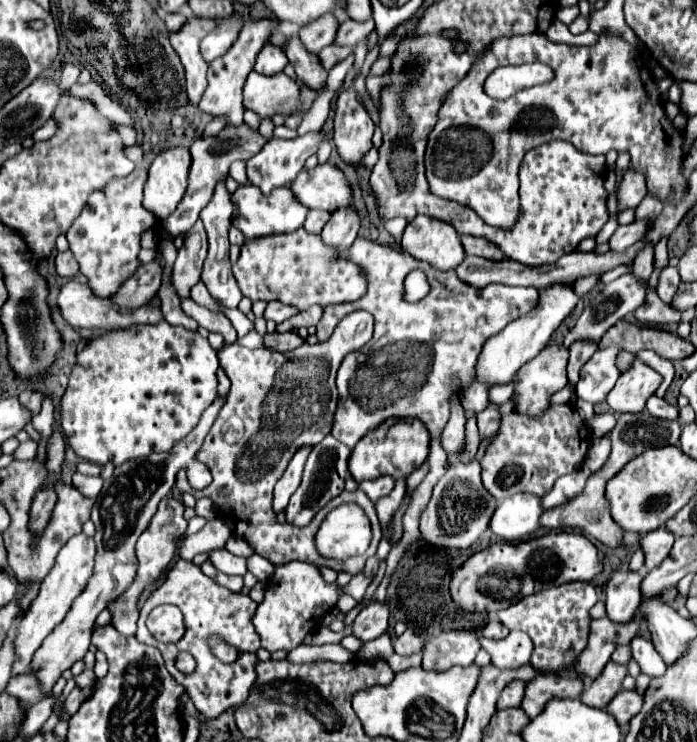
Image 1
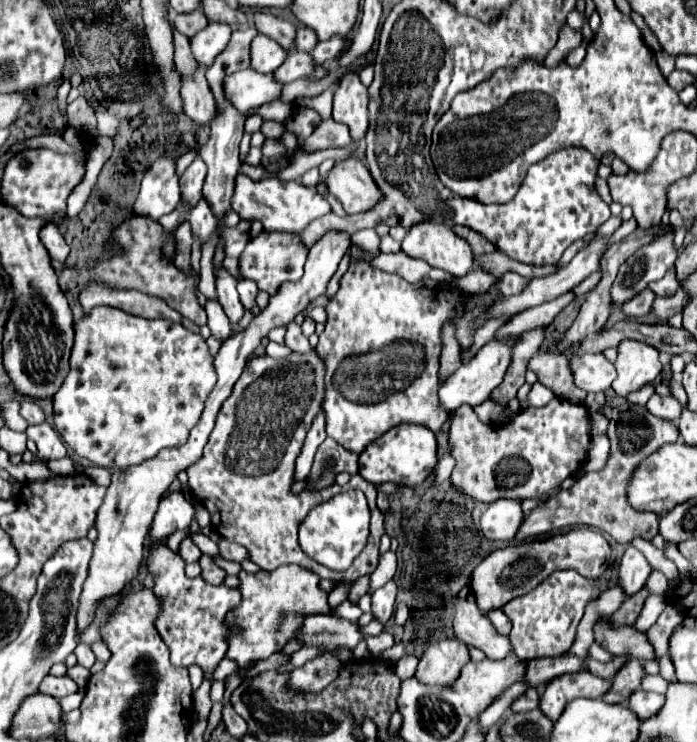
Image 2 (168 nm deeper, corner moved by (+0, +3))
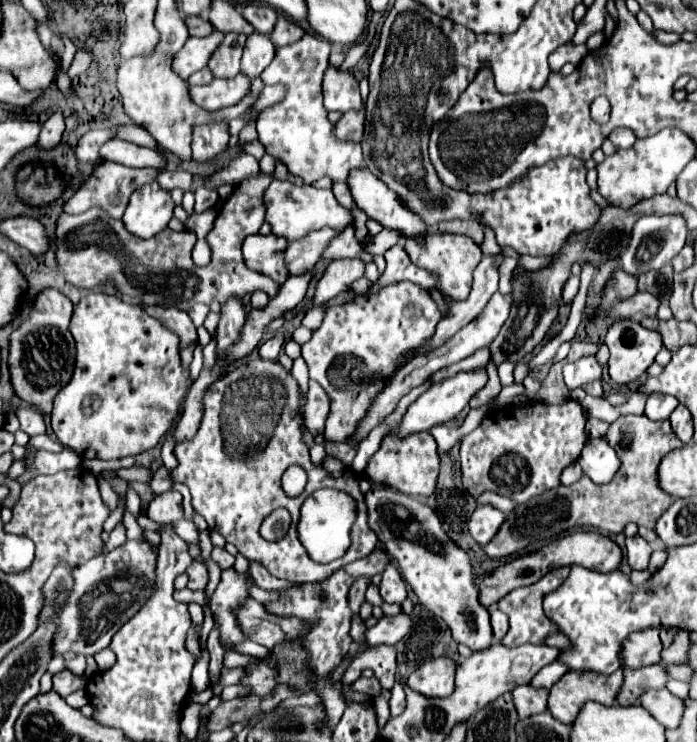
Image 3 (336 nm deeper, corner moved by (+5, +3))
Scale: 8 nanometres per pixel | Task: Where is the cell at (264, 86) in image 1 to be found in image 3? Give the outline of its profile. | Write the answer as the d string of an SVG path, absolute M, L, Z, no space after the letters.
M239 72L235 78L213 78L211 84L191 86L189 92L197 106L215 112L243 100L251 92L251 78Z

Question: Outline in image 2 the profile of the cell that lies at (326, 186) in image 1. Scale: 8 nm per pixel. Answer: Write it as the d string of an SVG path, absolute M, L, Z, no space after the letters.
M348 158L338 162L324 180L330 192L344 204L346 214L358 214L374 208L382 200L380 188L374 184L364 162Z

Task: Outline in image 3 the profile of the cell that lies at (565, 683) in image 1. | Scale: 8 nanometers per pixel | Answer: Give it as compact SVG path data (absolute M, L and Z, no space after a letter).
M569 670L551 690L547 710L553 718L561 720L563 724L573 724L577 712L587 700L613 706L617 688L621 688L623 672L617 670L611 676L585 672L585 670Z

